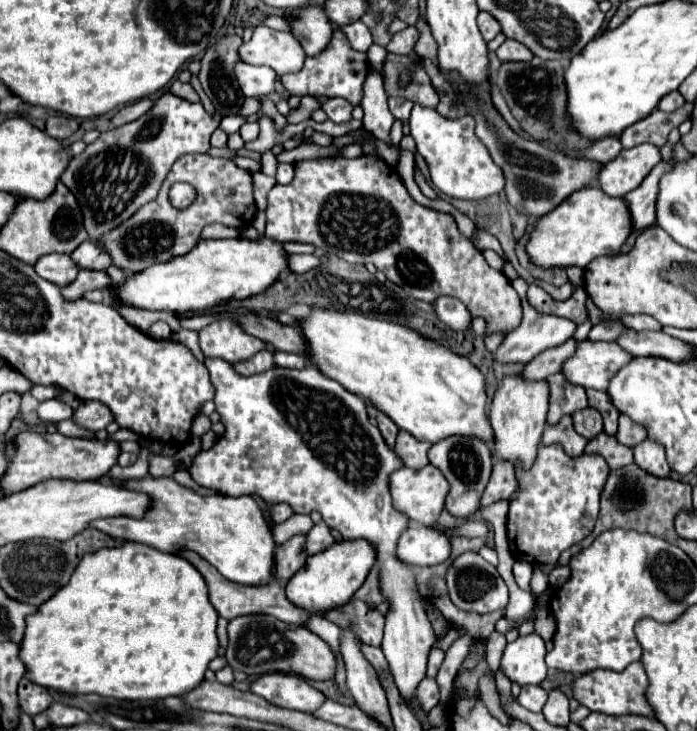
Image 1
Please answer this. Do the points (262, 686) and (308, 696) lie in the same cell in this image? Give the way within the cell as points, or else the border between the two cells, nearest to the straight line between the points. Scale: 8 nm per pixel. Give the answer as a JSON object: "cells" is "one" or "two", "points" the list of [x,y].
{"cells":"one","points":[[283,684]]}

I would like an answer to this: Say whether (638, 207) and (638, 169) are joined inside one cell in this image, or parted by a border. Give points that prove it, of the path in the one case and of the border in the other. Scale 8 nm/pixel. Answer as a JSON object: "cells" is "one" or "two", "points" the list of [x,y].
{"cells":"two","points":[[622,198],[625,194],[632,193],[635,188],[638,188],[639,184],[649,175],[649,172],[662,161]]}

